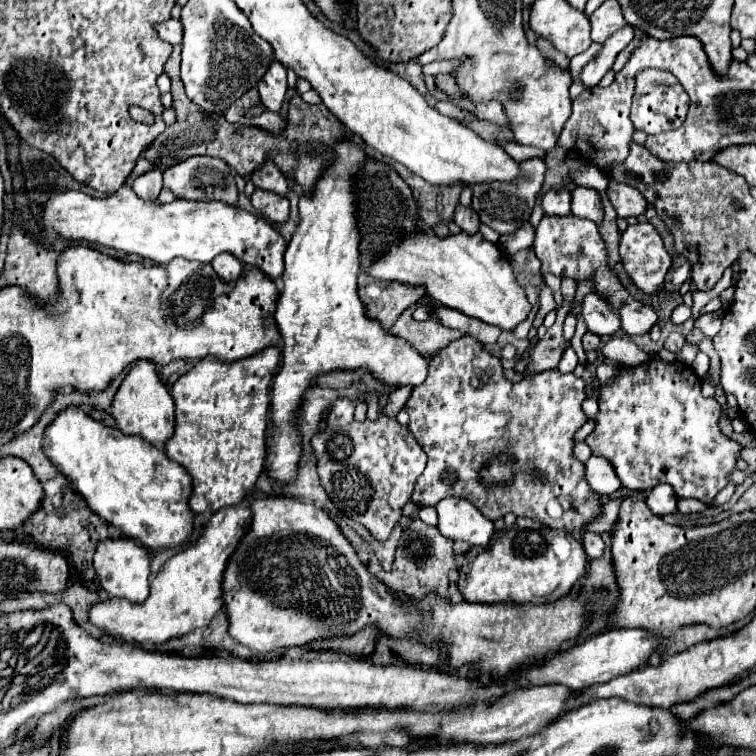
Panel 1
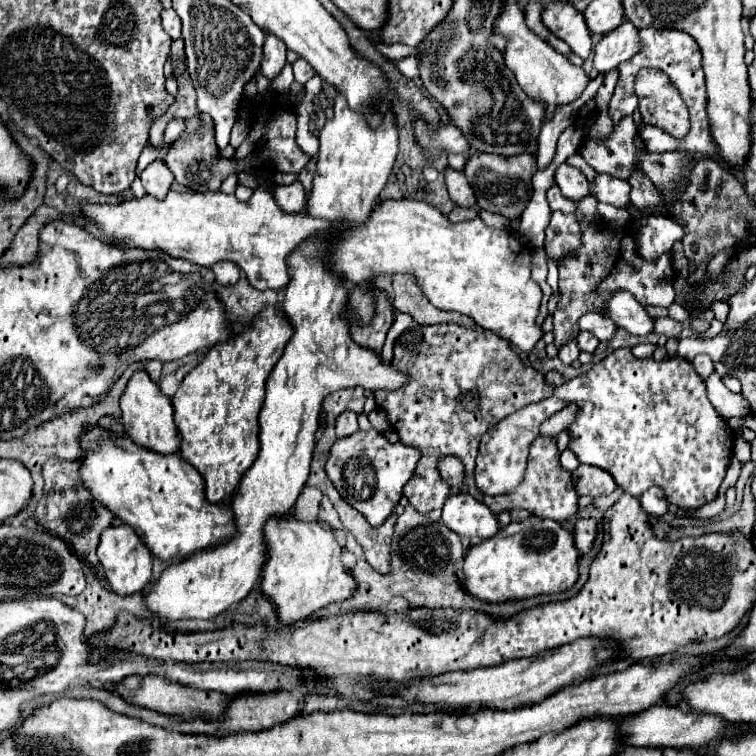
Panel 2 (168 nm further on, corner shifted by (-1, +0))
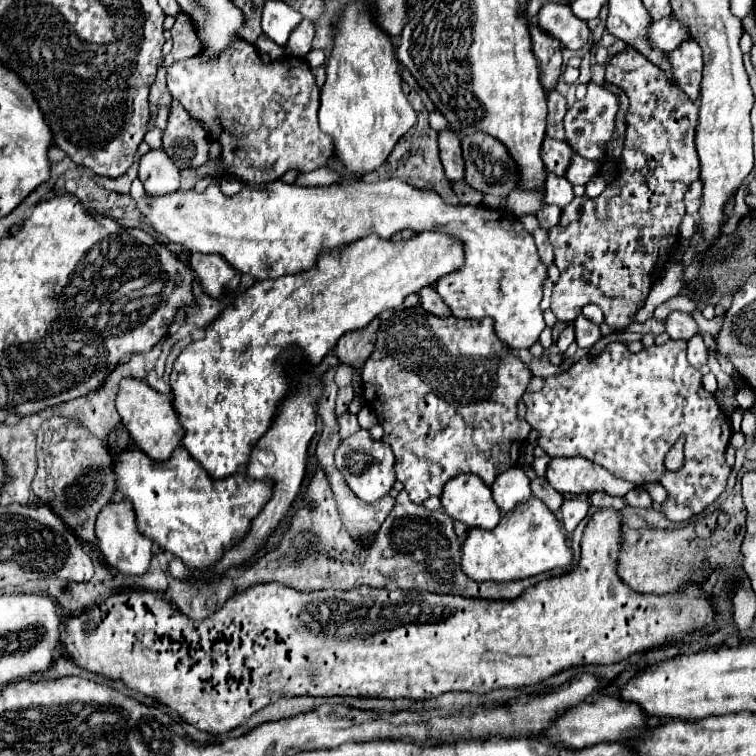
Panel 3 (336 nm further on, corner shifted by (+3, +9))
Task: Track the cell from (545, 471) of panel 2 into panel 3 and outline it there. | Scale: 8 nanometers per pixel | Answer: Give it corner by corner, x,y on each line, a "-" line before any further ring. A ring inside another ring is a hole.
421,305
417,307
411,307
411,309
395,309
395,311
383,311
383,315
379,315
381,319
381,325
379,325
379,331
377,331
377,343
375,343
375,349
373,353
369,355
369,359
365,361
365,367
363,367
363,397
365,397
365,403
375,411
381,427
383,427
383,437
381,441
387,445
391,445
397,461
395,461
395,471
397,471
397,479
403,483
405,491
409,493
411,501
413,503
423,503
427,497
433,497
433,495
441,495
443,491
443,485
453,479
455,475
459,473
475,473
479,475
487,485
493,485
493,481
503,473
507,471
511,465
517,463
519,459
519,449
523,443
523,439
529,435
531,427
527,425
527,421
519,419
517,417
517,405
515,405
515,399
521,399
521,395
525,393
527,389
527,383
531,381
531,371
525,367
525,363
515,357
509,347
497,337
495,329
493,329
493,321
491,319
459,319
459,317
435,317
427,311
423,311

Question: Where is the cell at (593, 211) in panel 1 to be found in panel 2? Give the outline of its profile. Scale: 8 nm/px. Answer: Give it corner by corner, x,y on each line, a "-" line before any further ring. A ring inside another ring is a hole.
561,164
557,168
555,174
555,182
561,188
563,196
567,196
569,200
577,200
581,202
585,196
589,196
589,182
583,176
581,170
569,166
569,164

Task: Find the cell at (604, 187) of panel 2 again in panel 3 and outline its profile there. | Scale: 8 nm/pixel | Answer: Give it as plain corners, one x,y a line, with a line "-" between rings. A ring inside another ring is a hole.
573,155
571,167
567,167
567,179
571,185
587,185
597,175
597,163
583,159
581,155

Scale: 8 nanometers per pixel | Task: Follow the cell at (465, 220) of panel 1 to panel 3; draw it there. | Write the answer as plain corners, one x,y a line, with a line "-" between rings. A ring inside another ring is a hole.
451,129
439,131
439,151
441,151
441,163
445,169
445,175
449,181
463,179
465,175
465,163
461,157
461,145
459,137

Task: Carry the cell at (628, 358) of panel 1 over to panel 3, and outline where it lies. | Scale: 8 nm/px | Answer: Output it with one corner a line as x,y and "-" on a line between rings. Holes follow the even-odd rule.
585,305
581,313
583,313
589,321
593,321
593,323
597,323
597,325
603,323
603,311
601,311
597,305

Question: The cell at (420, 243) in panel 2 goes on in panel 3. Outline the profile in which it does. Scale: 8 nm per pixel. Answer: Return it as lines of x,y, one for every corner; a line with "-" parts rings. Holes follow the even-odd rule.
385,179
377,183
351,181
327,187
299,187
275,181
265,187
245,187
233,197
223,195
219,183
213,181
203,193
195,193
193,189
175,191
163,197
151,197
151,203
139,201
137,209
143,217
149,219
151,227
161,237
167,237
173,245
189,253
217,253
231,267
235,267
241,273
249,273
255,279
277,279
283,275
295,275
299,271
311,269
321,251
345,247
369,233
377,233
383,239
391,239
393,233
403,229
421,233
439,227
439,231
445,231
465,241
465,267
445,275
435,285
437,293
449,305
455,317
491,317
499,339
503,339
503,343
507,343
513,349
529,349
539,341
539,335
545,329
543,311
539,303
543,297
547,265
541,263
533,235
525,231
521,221
501,209
489,209
485,205
447,205
439,195
435,195
435,191
421,191
417,187
411,187
409,183
403,183
401,179

